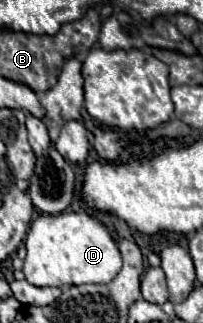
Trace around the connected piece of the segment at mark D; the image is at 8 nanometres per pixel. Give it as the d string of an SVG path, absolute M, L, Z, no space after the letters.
M62 212L38 216L26 236L24 276L32 286L72 286L108 284L122 268L122 256L102 222L86 212Z

